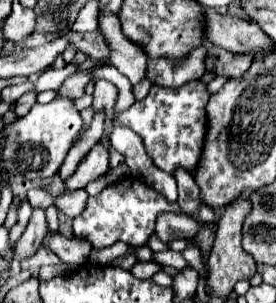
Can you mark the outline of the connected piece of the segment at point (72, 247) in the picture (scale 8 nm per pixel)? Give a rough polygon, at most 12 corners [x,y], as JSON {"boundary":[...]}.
{"boundary":[[49,233],[45,245],[65,263],[83,263],[91,245]]}

